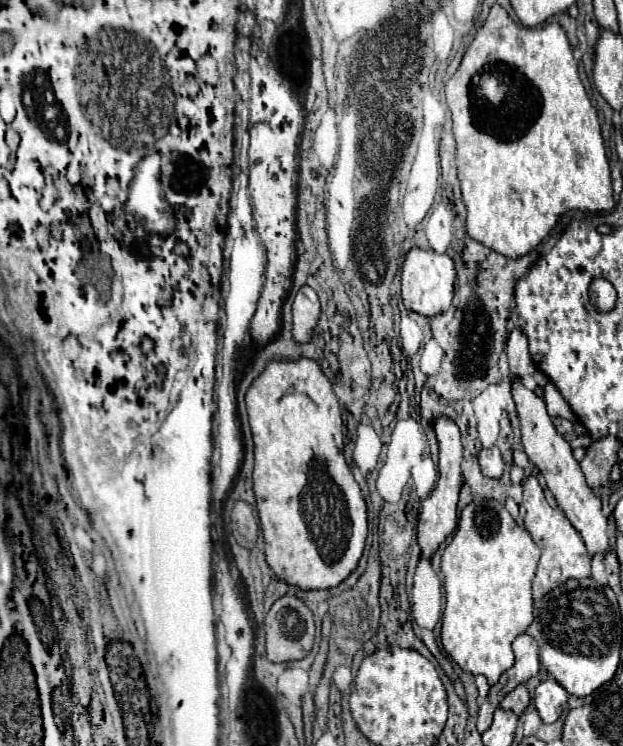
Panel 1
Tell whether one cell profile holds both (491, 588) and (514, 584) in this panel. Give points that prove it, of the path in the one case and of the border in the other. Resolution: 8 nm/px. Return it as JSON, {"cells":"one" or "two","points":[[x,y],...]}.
{"cells":"one","points":[[509,578]]}

